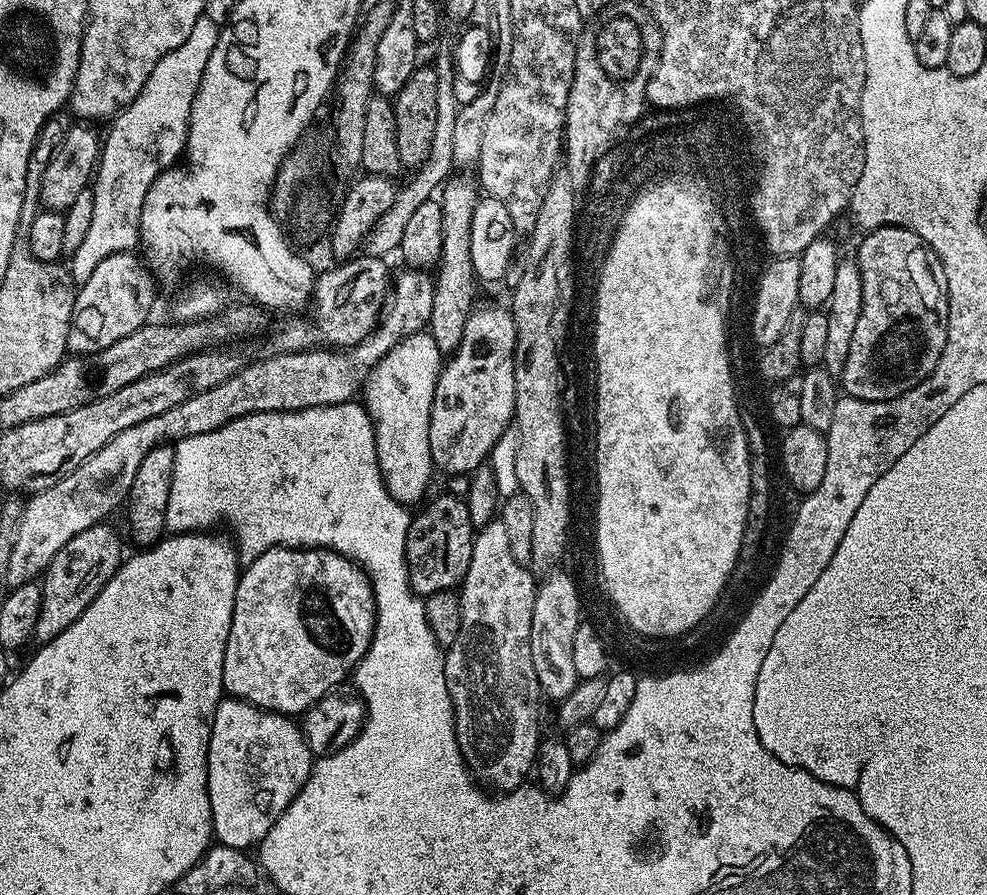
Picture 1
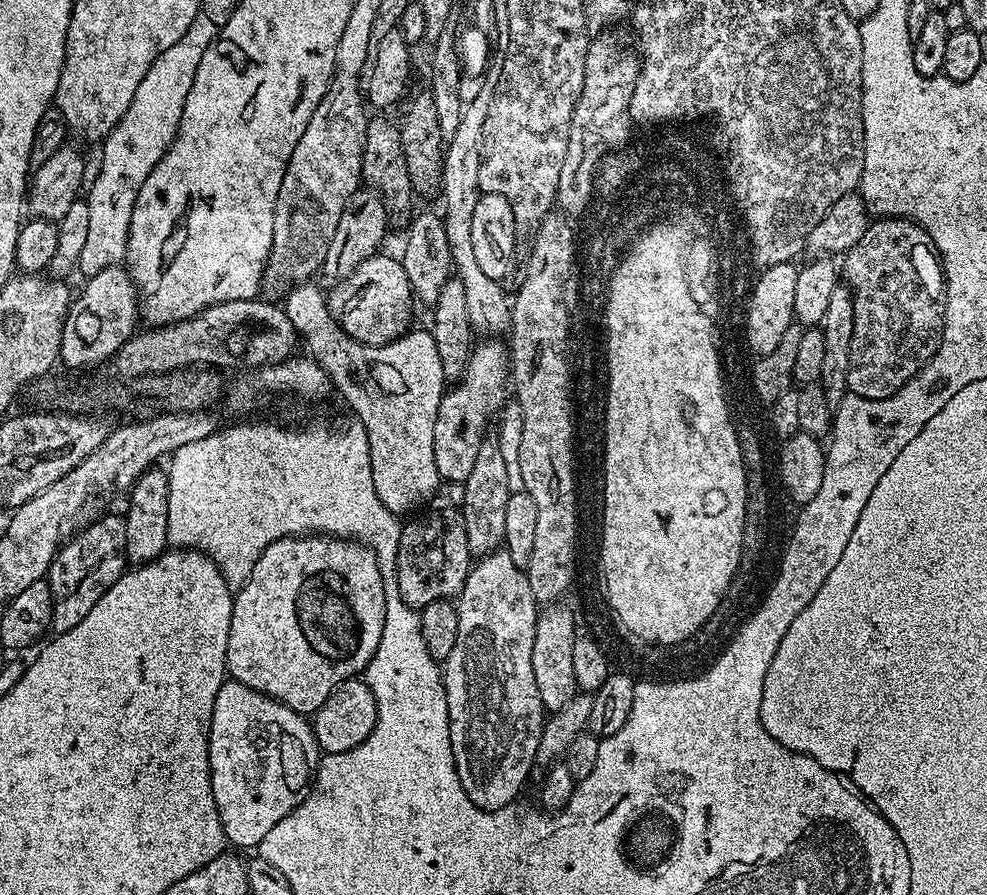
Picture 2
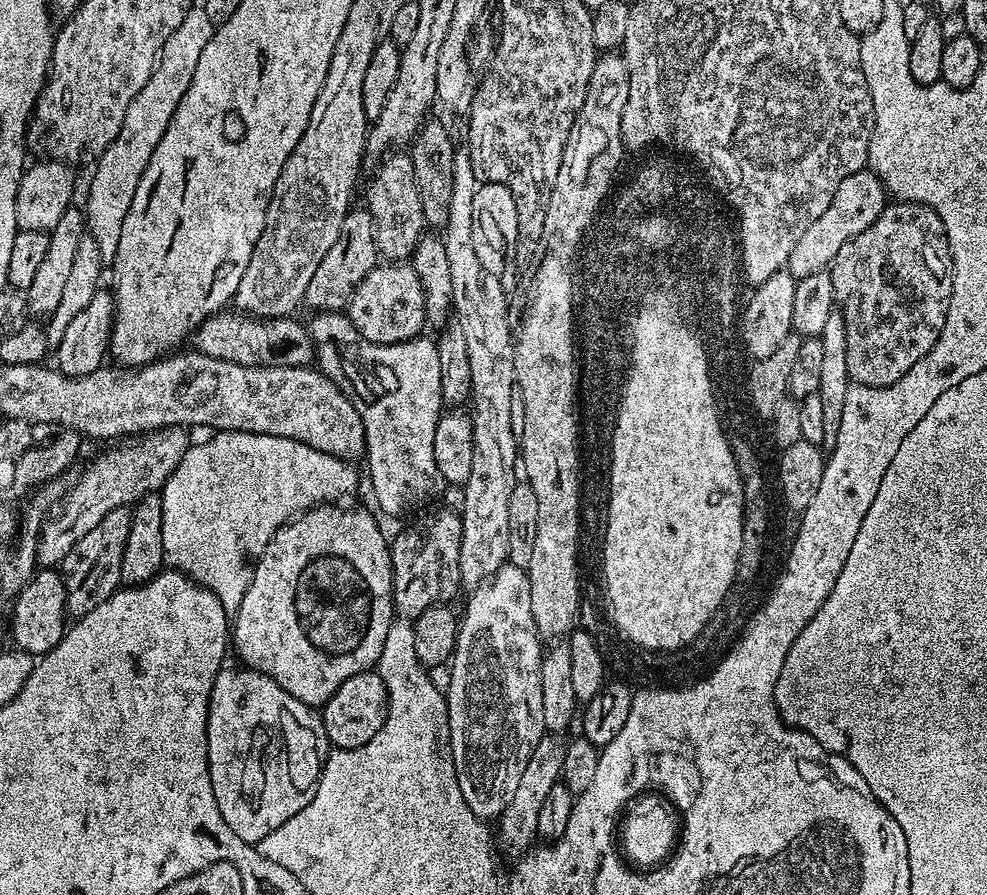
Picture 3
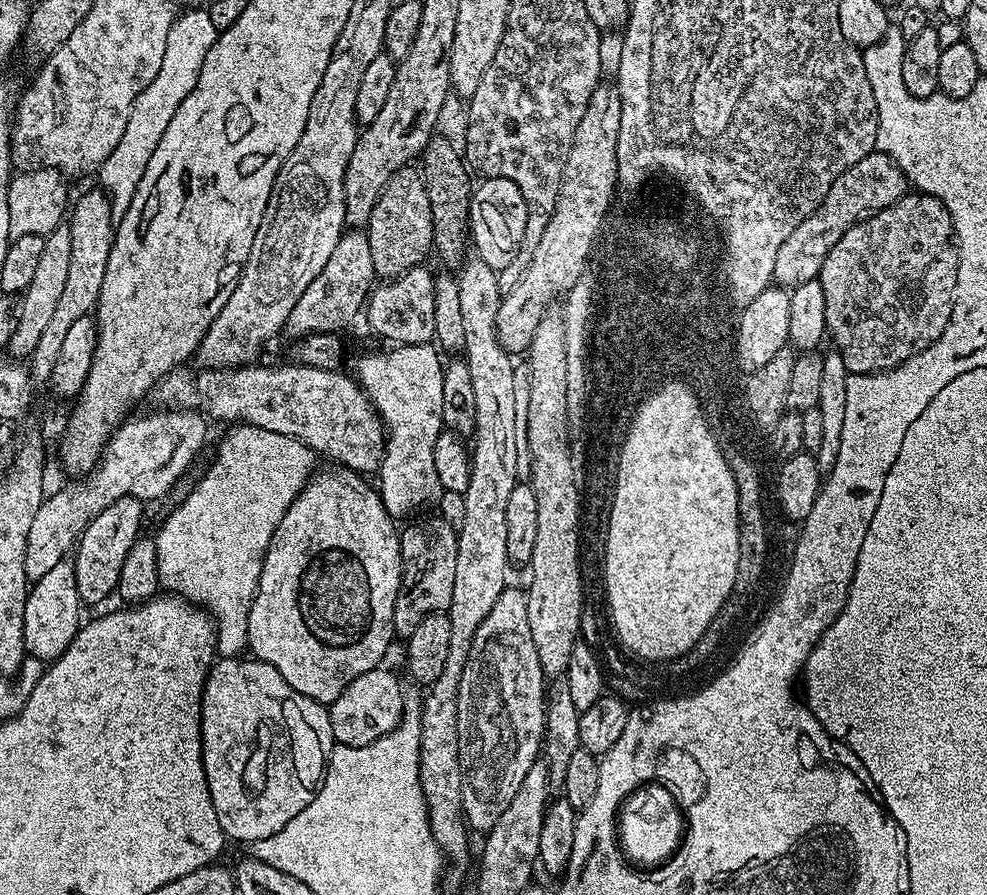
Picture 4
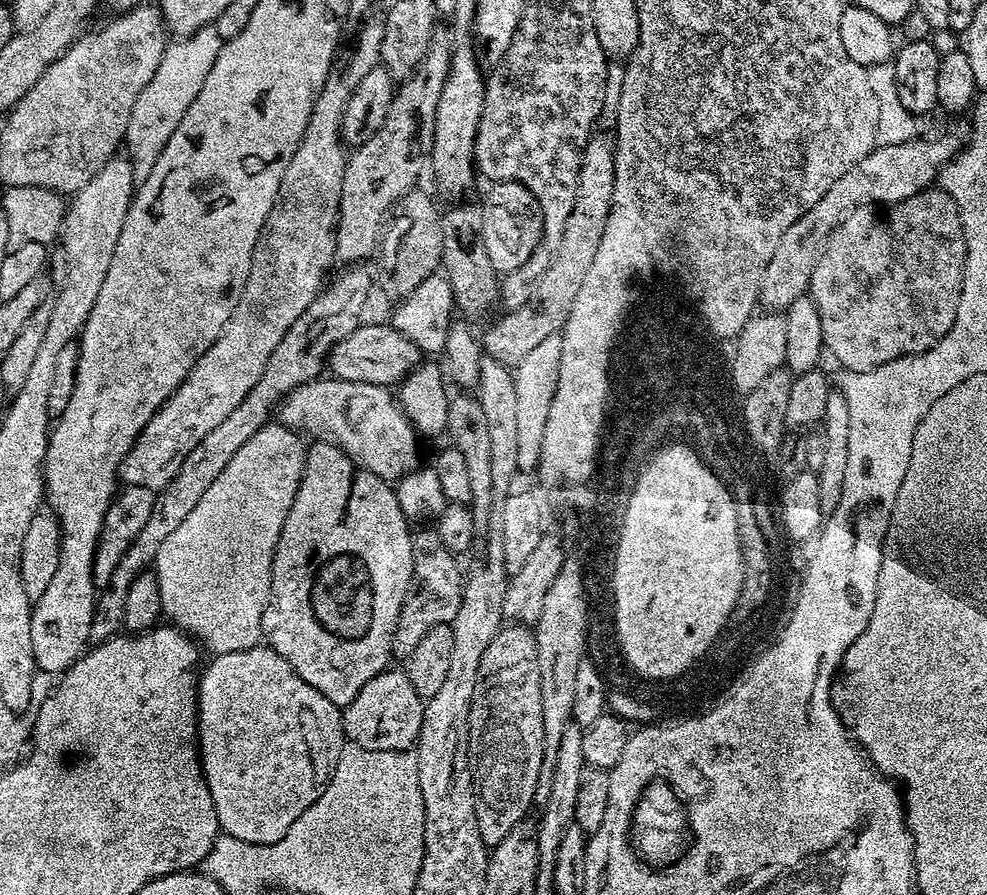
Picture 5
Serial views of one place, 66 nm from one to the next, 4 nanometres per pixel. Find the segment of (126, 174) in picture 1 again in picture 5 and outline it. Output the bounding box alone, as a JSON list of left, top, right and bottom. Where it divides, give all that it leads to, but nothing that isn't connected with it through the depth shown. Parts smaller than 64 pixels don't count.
[122,26,221,177]

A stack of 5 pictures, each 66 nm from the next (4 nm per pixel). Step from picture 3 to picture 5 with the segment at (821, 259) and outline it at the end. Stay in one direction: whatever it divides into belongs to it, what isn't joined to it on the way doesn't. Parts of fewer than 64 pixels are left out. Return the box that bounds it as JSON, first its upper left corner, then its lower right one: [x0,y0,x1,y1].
[758,132,962,310]

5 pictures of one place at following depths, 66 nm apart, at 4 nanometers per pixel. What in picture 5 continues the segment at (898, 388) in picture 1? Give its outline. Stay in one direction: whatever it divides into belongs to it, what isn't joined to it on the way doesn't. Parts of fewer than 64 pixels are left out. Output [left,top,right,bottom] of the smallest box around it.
[807,186,964,372]

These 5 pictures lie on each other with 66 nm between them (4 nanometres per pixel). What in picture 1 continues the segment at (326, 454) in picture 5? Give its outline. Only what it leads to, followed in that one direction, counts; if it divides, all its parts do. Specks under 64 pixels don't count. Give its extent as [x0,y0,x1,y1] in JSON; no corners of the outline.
[222,548,376,717]

